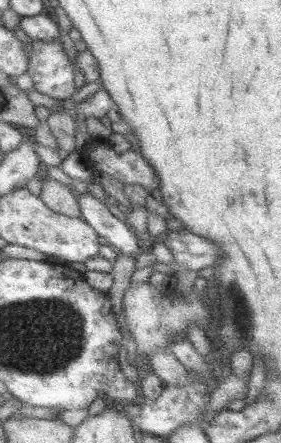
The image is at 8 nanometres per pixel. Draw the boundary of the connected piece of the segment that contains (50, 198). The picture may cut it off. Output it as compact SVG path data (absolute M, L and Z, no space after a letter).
M44 178L40 197L51 210L69 217L82 218L79 195L72 186Z

